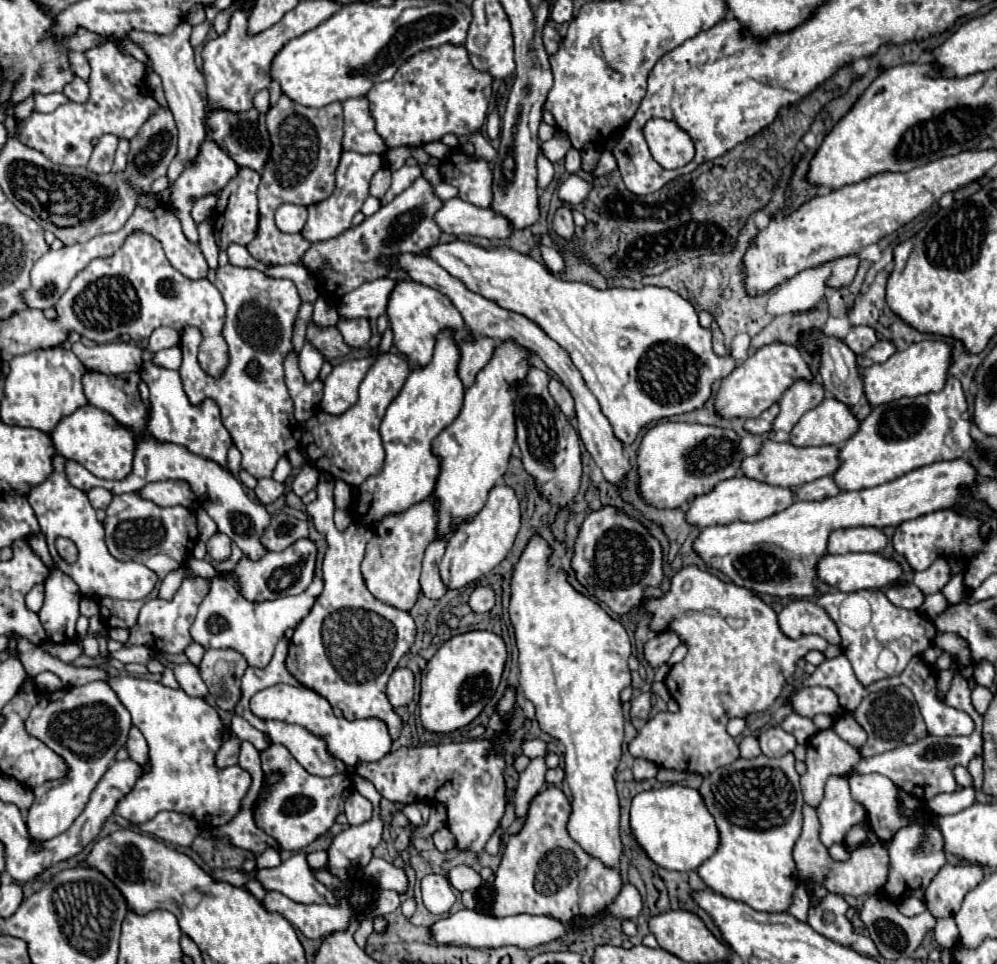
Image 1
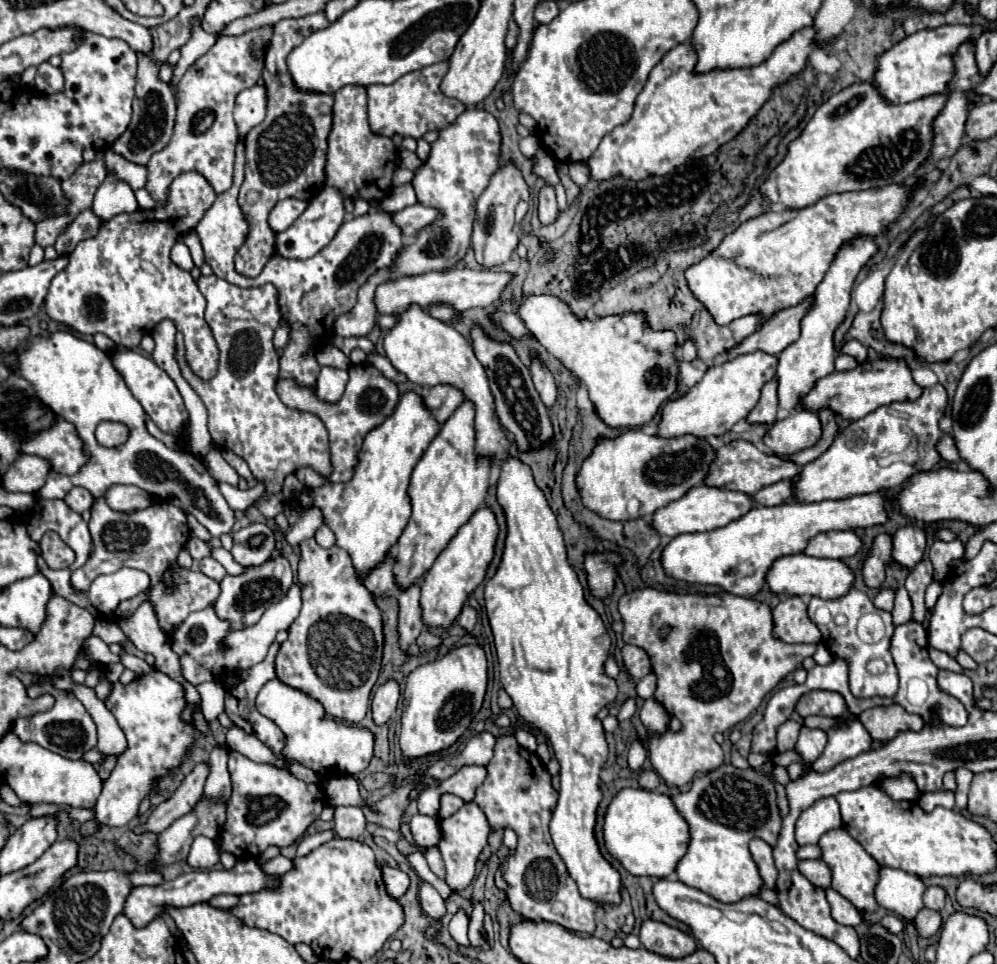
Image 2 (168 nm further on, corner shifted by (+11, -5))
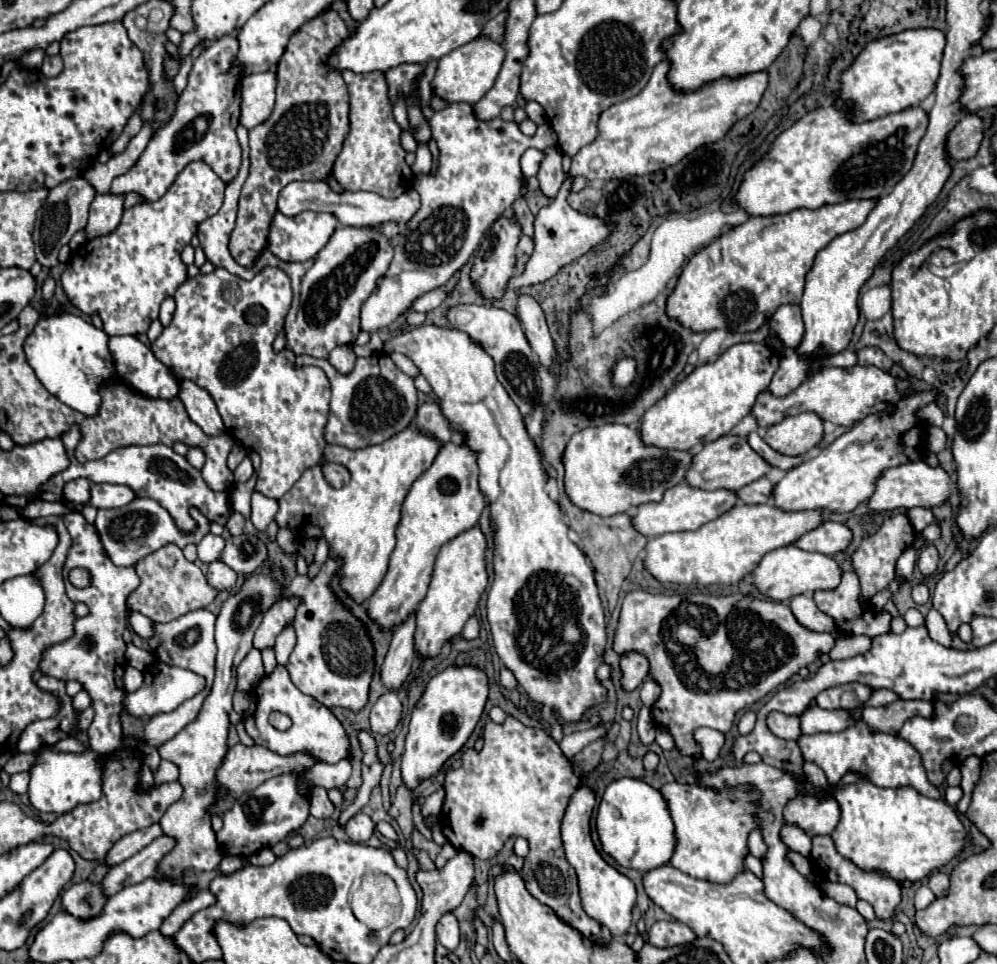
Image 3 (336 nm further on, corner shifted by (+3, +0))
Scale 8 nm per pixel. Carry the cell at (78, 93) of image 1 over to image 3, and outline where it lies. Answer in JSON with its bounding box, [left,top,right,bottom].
[40,55,62,77]

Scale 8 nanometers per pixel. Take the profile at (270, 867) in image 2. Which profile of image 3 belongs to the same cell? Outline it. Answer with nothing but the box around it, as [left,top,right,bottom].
[248,849,278,865]

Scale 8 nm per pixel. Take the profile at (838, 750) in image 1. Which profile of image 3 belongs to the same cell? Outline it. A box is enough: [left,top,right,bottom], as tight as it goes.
[800,705,854,735]

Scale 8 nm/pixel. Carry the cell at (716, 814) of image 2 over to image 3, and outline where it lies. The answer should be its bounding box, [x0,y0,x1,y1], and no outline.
[660,781,760,883]

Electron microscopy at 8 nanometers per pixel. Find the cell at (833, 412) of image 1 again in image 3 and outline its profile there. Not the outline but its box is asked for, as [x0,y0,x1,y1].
[762,411,824,455]

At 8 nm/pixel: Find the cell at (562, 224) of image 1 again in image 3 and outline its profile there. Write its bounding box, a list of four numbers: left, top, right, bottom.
[538,147,564,199]

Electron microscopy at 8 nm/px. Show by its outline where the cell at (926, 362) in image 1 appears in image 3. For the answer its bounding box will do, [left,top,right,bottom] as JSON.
[752,365,910,427]

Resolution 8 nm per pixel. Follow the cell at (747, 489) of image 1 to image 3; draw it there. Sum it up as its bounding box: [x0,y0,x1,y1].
[632,483,738,537]

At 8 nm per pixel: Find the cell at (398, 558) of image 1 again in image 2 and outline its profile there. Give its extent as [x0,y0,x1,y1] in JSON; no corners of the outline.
[362,556,398,596]

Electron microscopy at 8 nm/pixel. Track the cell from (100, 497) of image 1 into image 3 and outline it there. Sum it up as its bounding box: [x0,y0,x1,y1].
[64,479,90,505]

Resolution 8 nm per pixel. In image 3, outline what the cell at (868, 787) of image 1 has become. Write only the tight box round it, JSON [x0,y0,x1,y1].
[832,781,972,883]

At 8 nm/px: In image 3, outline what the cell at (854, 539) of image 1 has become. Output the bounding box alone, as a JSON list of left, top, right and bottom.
[794,521,852,555]

